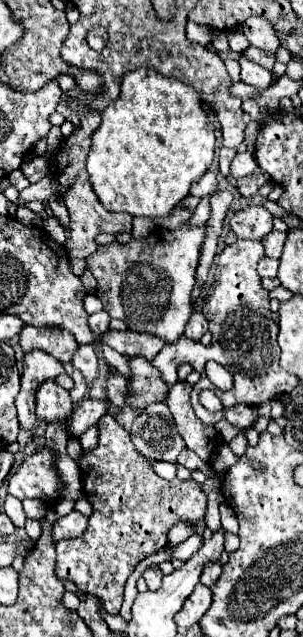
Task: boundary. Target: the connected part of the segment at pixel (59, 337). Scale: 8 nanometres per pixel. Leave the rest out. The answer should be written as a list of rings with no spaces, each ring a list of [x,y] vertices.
[[[25,326],[23,332],[19,334],[19,344],[23,352],[31,350],[43,350],[51,356],[55,356],[61,364],[71,362],[77,340],[59,328],[35,328],[35,326]]]

